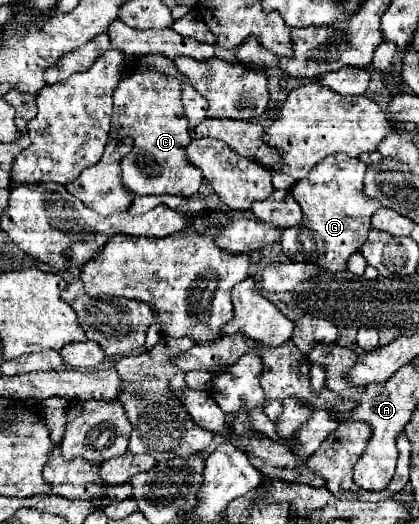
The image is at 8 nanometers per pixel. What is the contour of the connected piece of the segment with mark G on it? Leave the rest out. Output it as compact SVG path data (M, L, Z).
M332 153L324 157L314 169L294 185L292 195L302 207L304 219L300 227L286 229L282 233L282 249L290 261L314 263L326 271L338 273L346 269L346 261L352 253L360 251L368 231L372 229L370 217L380 207L378 201L370 201L362 193L362 181L366 163L346 153Z

